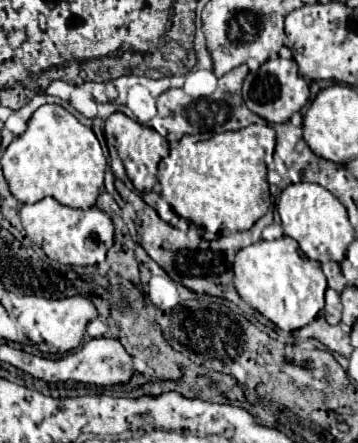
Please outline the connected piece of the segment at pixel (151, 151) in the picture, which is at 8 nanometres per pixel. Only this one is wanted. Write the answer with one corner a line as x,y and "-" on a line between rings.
116,112
112,114
106,124
104,124
104,130
106,130
106,136
114,136
114,146
124,162
124,168
128,172
128,178
132,180
134,188
138,192
152,192
152,190
158,190
158,178
156,178
156,170
158,170
158,162
168,156
168,140
162,138
156,130
148,128
148,126
142,126
134,120
130,120
126,114
122,112

